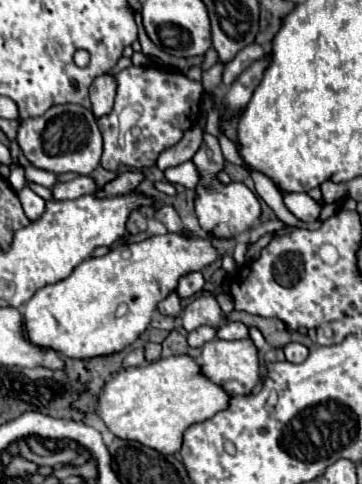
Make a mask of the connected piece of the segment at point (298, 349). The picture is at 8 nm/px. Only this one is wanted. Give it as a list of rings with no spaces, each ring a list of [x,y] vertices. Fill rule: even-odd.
[[[290,343],[290,345],[284,347],[284,353],[286,353],[286,361],[302,363],[308,357],[310,349],[306,345],[302,345],[302,343]]]

